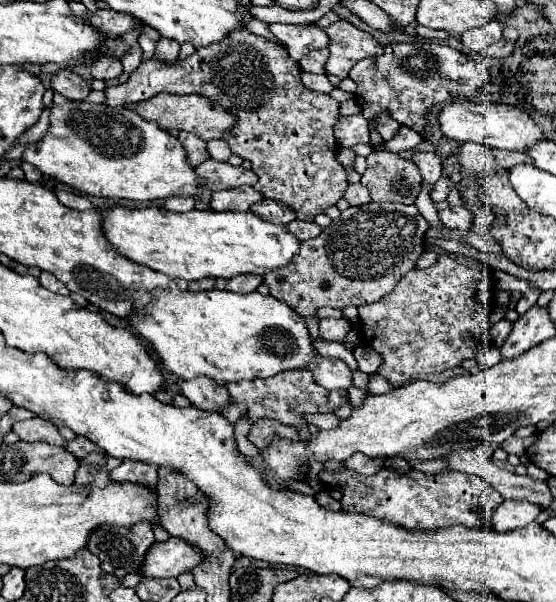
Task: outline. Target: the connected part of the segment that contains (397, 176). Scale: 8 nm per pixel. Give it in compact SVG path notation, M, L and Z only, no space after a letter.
M373 151L367 157L367 171L361 177L373 201L405 205L415 203L421 181L421 173L413 161L405 161L389 151Z

